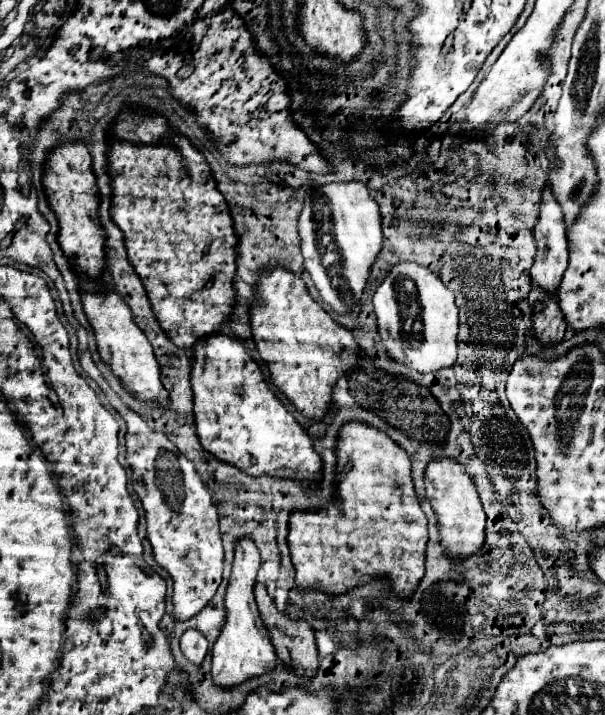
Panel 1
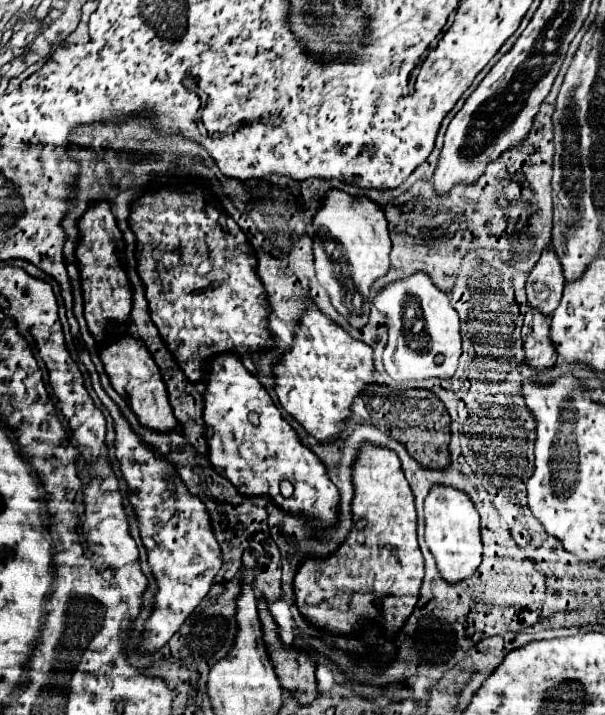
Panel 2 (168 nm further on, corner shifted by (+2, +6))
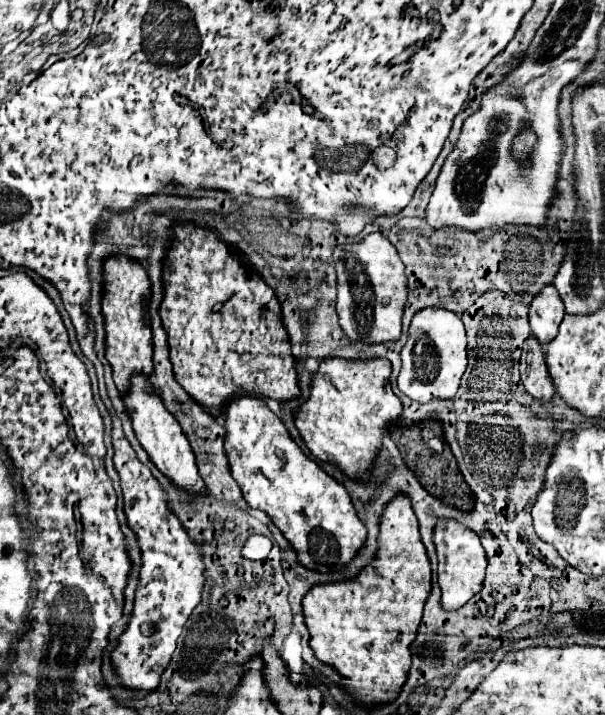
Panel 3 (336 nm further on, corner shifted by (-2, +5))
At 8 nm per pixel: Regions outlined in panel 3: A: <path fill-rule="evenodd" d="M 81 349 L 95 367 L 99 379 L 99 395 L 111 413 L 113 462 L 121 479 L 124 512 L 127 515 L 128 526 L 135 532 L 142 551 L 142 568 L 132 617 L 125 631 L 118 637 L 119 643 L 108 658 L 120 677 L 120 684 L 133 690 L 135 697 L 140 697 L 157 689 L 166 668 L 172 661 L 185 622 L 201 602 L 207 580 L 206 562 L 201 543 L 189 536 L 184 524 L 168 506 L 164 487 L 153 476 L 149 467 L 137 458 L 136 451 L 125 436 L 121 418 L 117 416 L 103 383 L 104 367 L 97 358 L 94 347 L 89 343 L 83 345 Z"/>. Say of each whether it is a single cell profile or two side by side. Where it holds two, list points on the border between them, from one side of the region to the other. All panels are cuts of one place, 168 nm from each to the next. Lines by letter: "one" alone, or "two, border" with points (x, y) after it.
A: one

